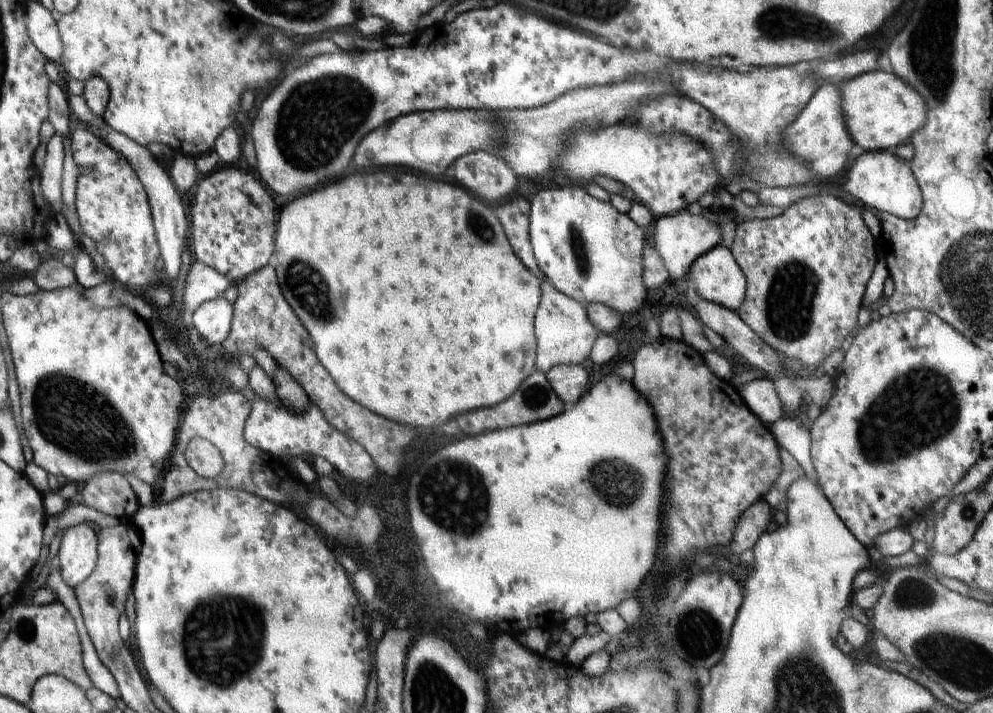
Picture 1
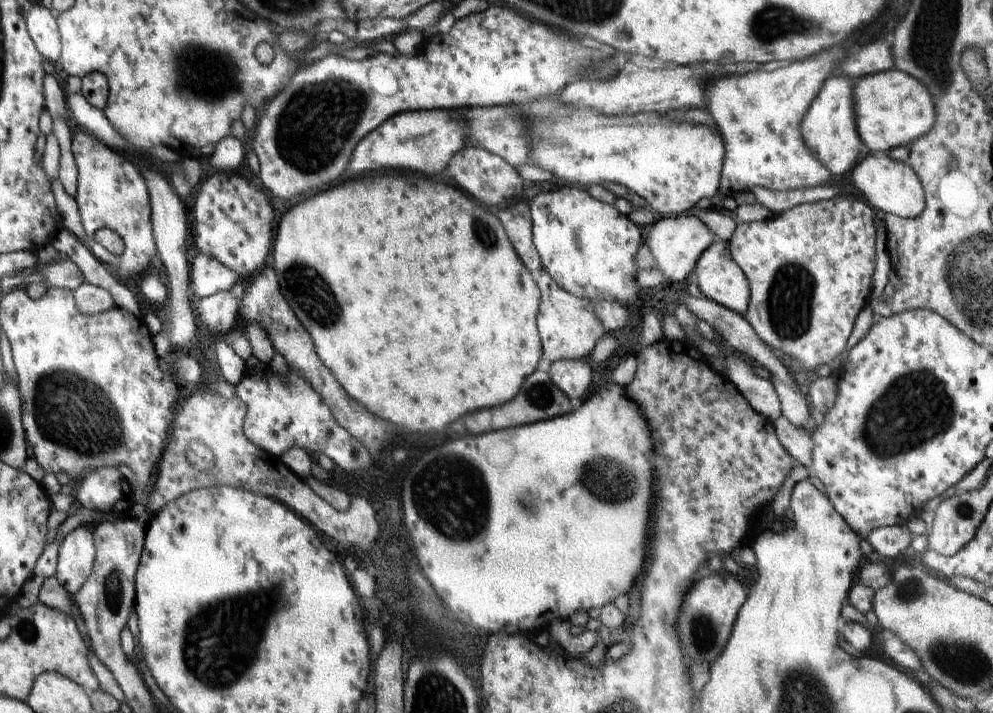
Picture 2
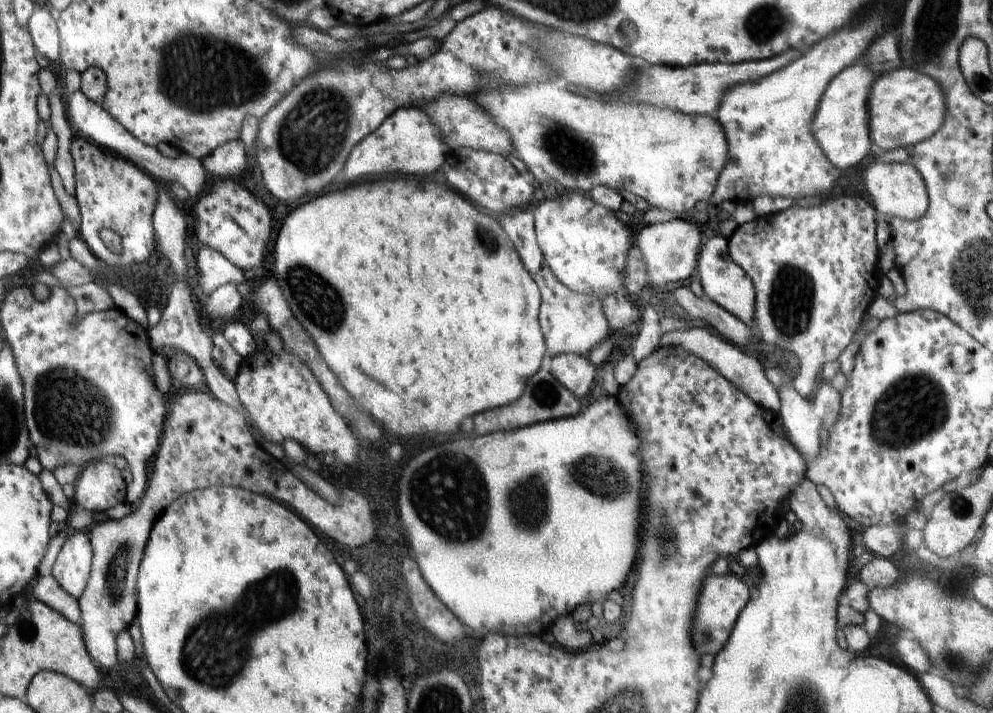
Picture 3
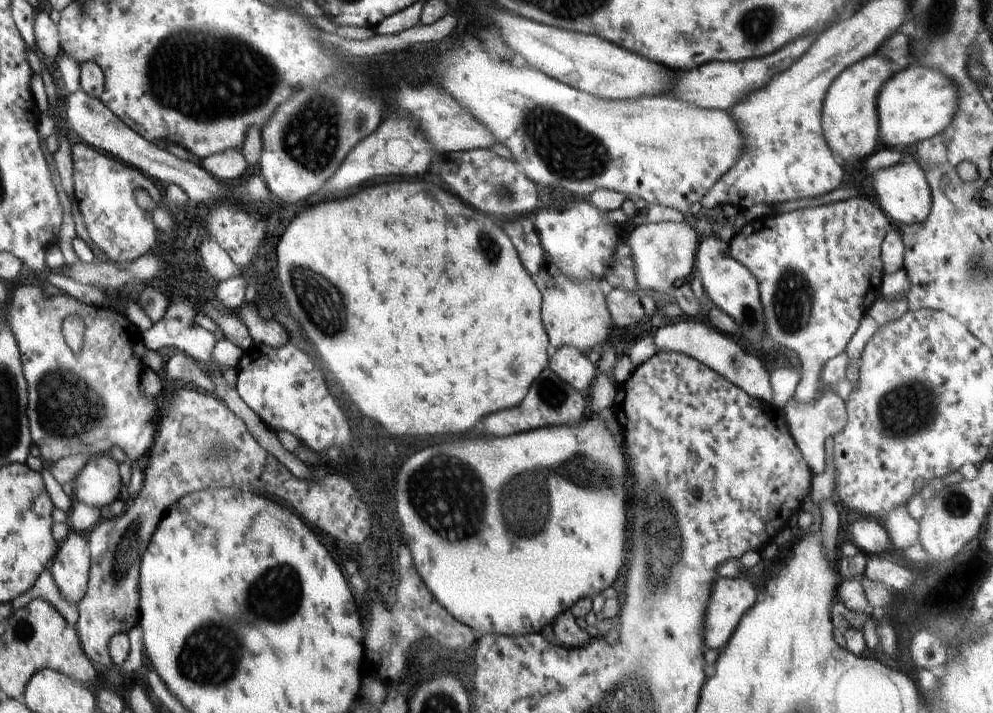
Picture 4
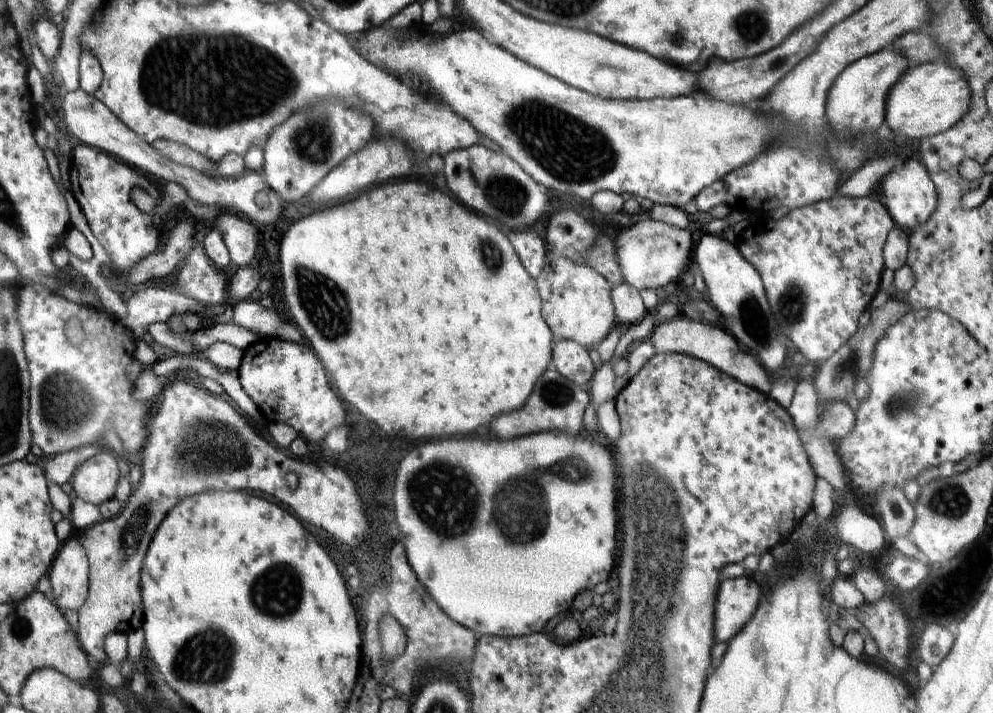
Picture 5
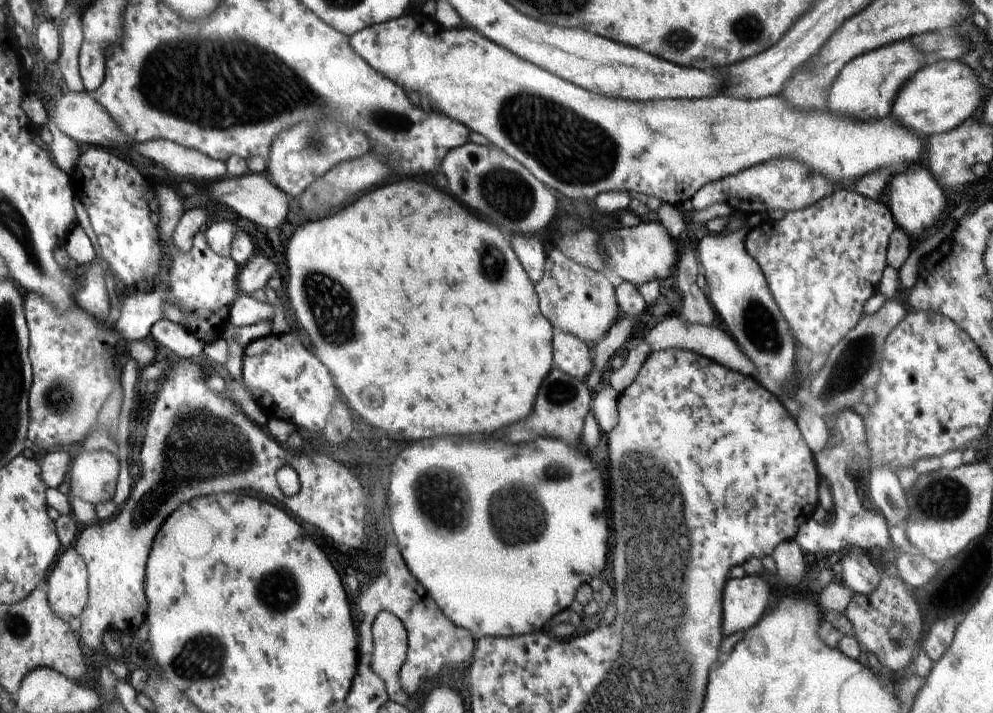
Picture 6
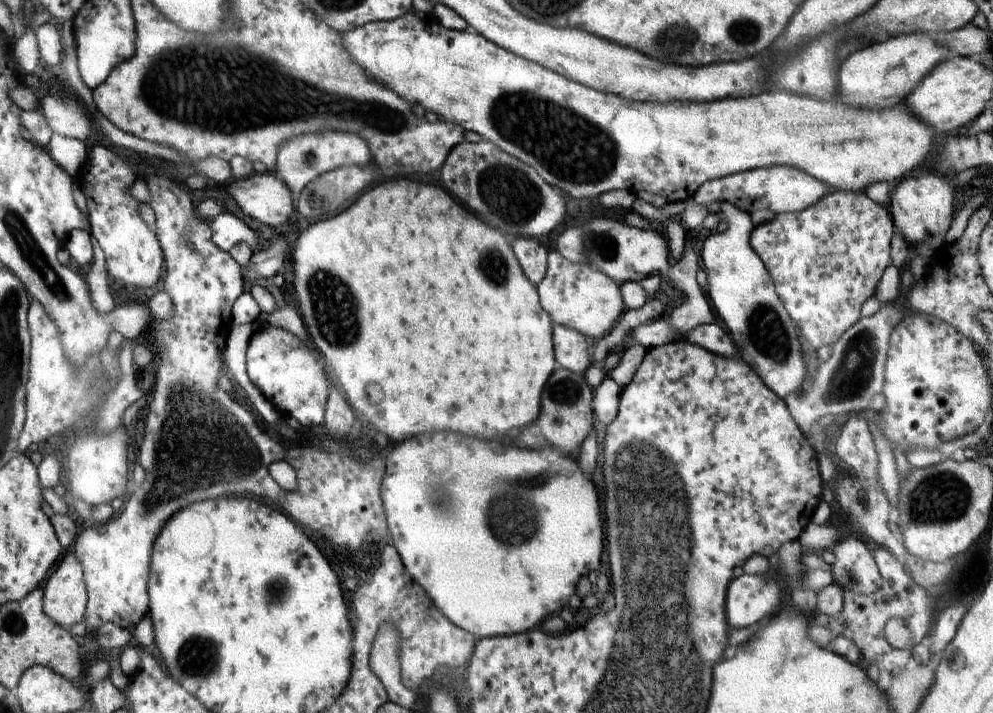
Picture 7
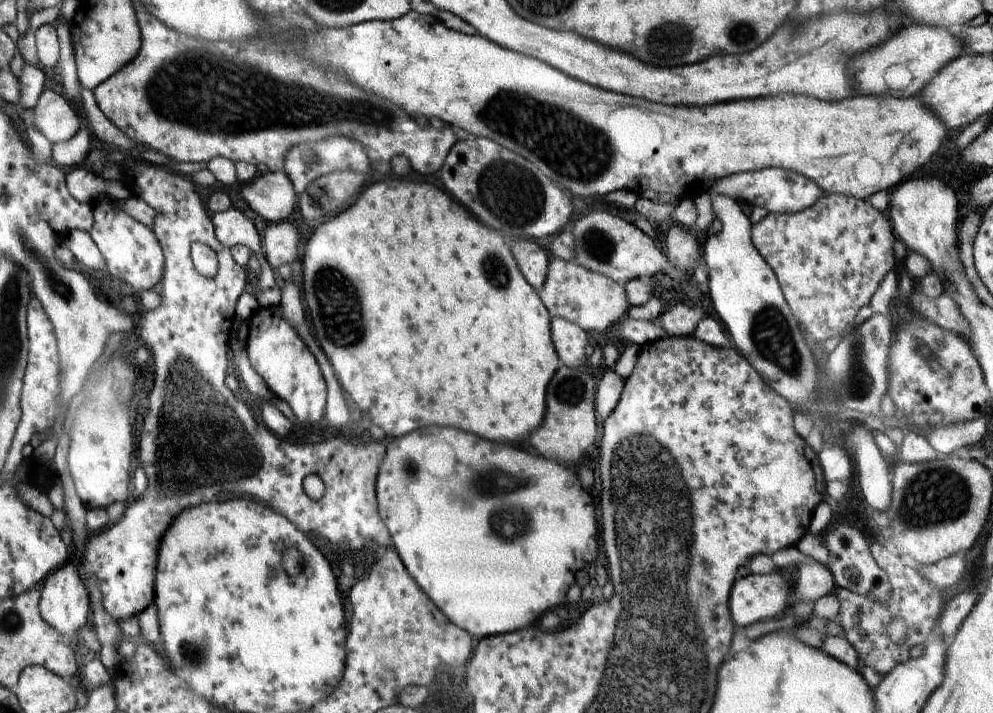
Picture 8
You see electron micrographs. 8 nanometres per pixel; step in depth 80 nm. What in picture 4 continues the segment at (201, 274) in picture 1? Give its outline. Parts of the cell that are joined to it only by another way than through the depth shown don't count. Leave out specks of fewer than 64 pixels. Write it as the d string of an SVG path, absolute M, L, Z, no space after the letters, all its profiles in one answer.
M212 239L204 240L199 250L199 255L202 258L201 266L217 284L237 277L243 271L234 264L234 261L226 254L226 251Z

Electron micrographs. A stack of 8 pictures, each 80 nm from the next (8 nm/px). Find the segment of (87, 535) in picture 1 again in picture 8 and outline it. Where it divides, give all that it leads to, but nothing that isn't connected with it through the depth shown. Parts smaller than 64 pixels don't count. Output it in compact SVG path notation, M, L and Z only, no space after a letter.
M68 560L46 577L44 588L42 588L39 602L40 614L62 636L76 635L78 629L90 623L91 600L81 571L79 566L74 565Z

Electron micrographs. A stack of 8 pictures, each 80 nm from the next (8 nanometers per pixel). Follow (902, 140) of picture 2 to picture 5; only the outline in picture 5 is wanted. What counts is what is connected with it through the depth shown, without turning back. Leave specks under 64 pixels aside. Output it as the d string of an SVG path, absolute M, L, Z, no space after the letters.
M934 60L918 68L908 68L888 91L885 104L886 126L896 138L922 140L946 132L966 114L970 104L970 89L961 70Z

